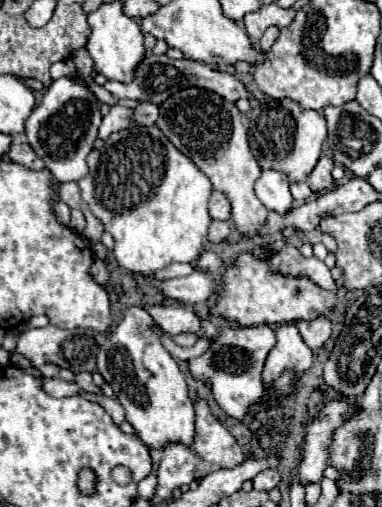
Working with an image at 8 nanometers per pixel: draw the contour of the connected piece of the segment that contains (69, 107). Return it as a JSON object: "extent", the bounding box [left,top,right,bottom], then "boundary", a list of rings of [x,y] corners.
{"extent":[25,79,101,183],"boundary":[[[57,79],[47,87],[41,103],[25,121],[25,135],[37,157],[43,159],[45,167],[53,173],[59,183],[83,179],[87,169],[87,155],[93,151],[97,129],[101,125],[101,113],[97,99],[89,93],[83,83],[71,79]]]}

